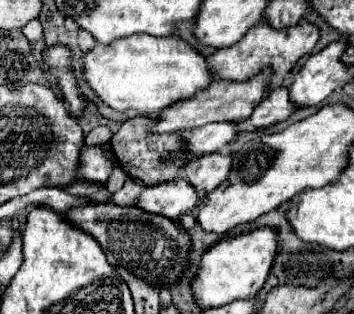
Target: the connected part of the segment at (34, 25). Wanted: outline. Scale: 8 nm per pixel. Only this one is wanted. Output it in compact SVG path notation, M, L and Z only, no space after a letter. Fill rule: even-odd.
M34 19L32 23L28 23L22 31L24 31L24 35L28 39L34 39L34 41L42 41L44 43L44 31L42 31L42 25L40 25L38 19Z

